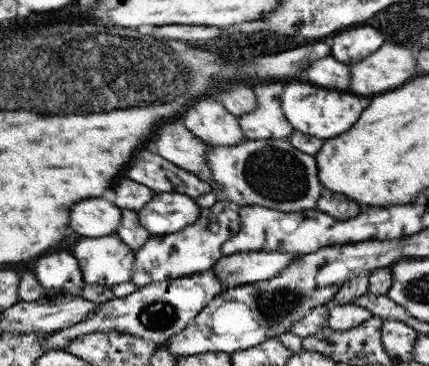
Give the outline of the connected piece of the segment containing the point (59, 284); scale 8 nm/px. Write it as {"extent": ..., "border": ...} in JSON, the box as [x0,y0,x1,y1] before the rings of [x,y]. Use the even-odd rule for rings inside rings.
{"extent":[32,250,85,295],"border":[[[70,250],[42,256],[38,262],[32,262],[32,270],[43,290],[48,293],[81,295],[85,286],[80,262]]]}

